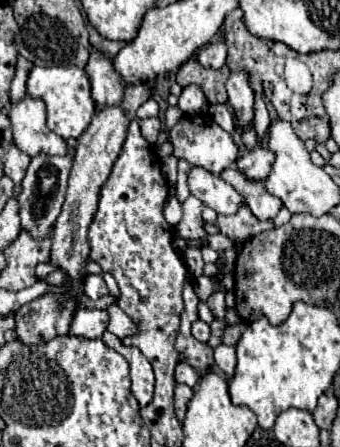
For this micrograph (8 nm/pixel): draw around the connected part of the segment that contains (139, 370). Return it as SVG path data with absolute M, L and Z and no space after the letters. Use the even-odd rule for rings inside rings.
M111 332L103 334L103 342L105 346L117 350L131 366L131 390L135 394L135 398L139 400L139 406L147 406L153 398L153 390L155 390L155 376L153 376L153 368L151 362L147 362L147 358L141 354L139 348L135 346L125 346L121 342L121 338L117 338Z

